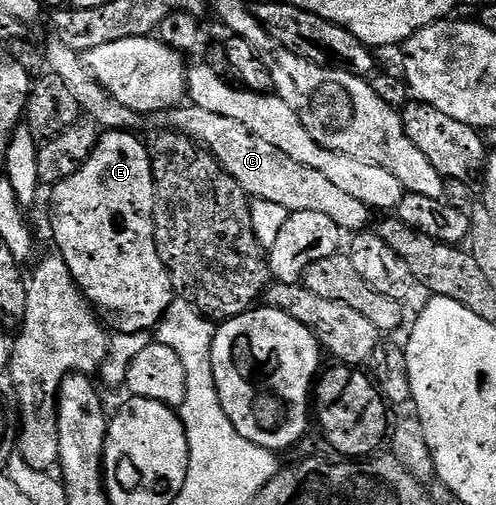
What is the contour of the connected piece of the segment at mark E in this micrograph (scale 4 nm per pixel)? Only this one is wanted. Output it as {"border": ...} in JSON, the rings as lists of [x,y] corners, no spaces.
{"border":[[[130,131],[103,132],[84,167],[76,171],[76,175],[68,175],[68,179],[53,186],[54,198],[50,201],[50,229],[58,244],[57,256],[68,263],[68,271],[72,271],[82,294],[114,333],[153,330],[176,298],[154,242],[154,176],[150,151],[147,142],[134,135]]]}

